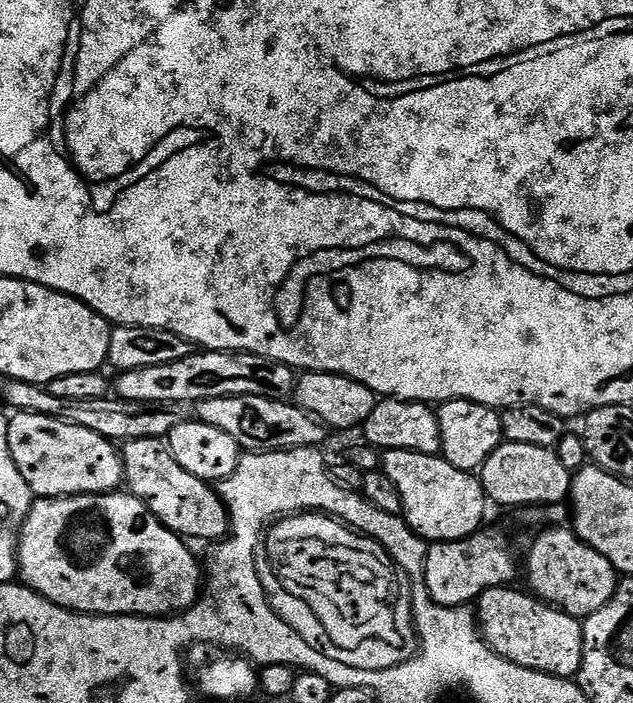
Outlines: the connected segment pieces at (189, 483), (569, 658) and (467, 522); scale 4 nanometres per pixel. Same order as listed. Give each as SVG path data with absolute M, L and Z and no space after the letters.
M138 438L126 440L122 444L122 459L124 461L124 484L127 491L140 499L149 512L153 512L166 527L181 538L192 540L212 540L219 542L229 535L230 517L228 507L220 498L219 491L209 481L194 478L194 474L186 474L178 462L168 453L168 445L160 438Z
M505 586L491 588L480 595L479 600L474 604L474 616L478 621L481 636L488 647L502 658L509 660L511 664L516 664L519 668L529 668L535 672L545 672L551 676L557 676L559 680L571 681L580 673L582 666L583 623L577 617L563 612L561 608L554 608L550 604L541 602L535 595L524 592L519 592L516 586Z
M390 450L382 456L382 471L402 498L402 519L409 524L425 542L442 540L467 540L481 531L484 511L490 501L484 494L479 479L471 472L457 470L444 457L431 456L410 450Z

